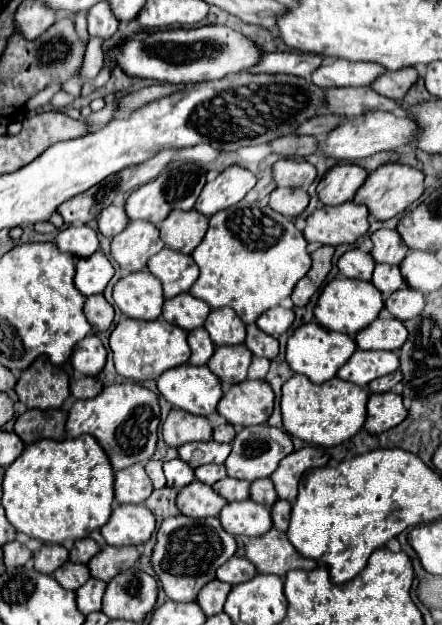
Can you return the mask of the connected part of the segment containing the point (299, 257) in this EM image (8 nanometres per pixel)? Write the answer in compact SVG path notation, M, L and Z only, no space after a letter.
M240 201L210 217L206 237L192 251L200 275L190 293L206 301L212 309L232 307L244 323L254 323L266 309L288 299L294 285L310 271L306 245L306 239L290 217L280 215L258 201Z

